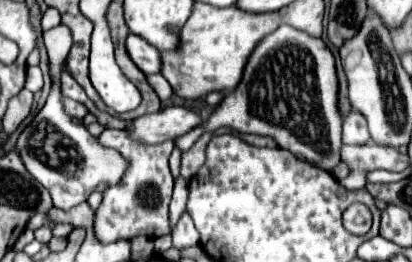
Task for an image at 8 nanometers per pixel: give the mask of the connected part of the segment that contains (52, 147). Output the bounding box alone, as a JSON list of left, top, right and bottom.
[16,24,126,210]

